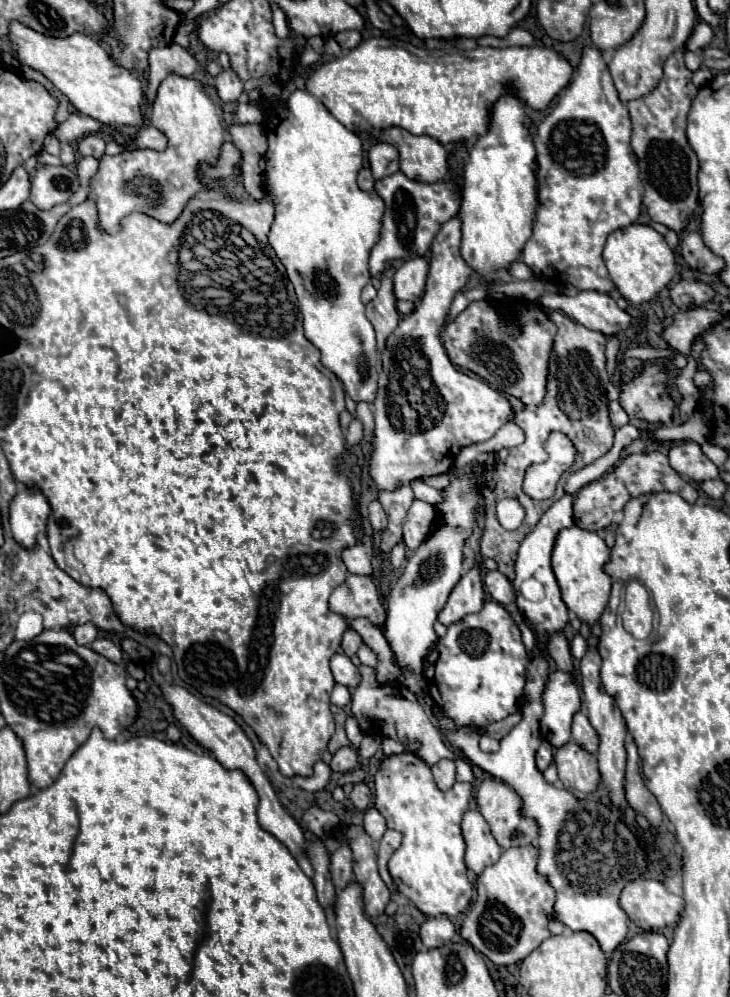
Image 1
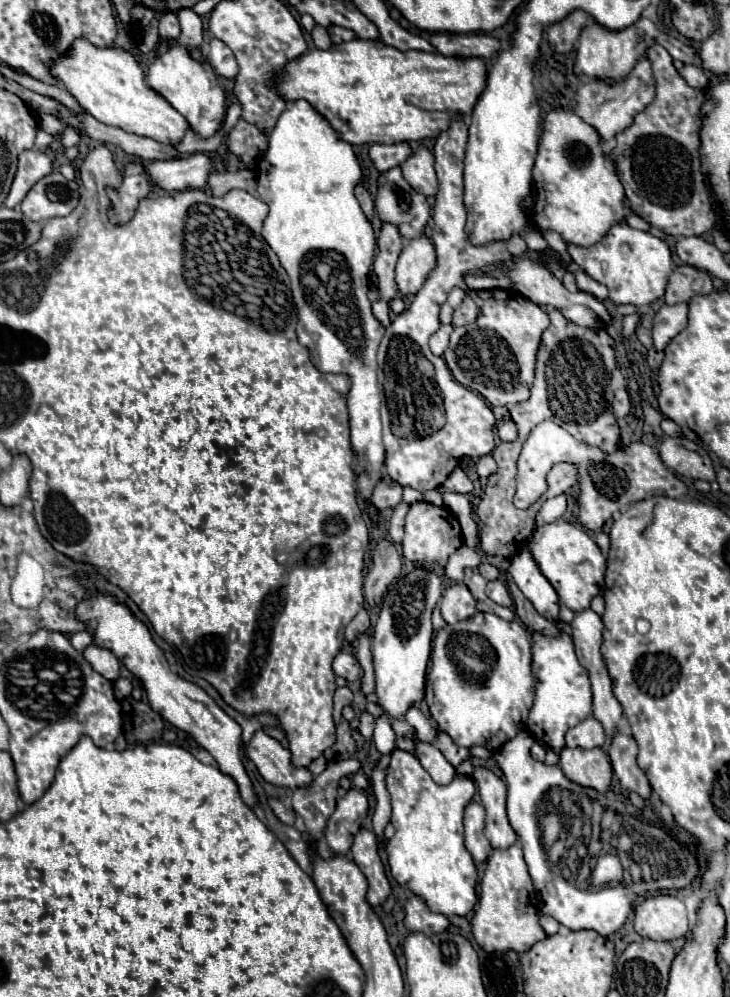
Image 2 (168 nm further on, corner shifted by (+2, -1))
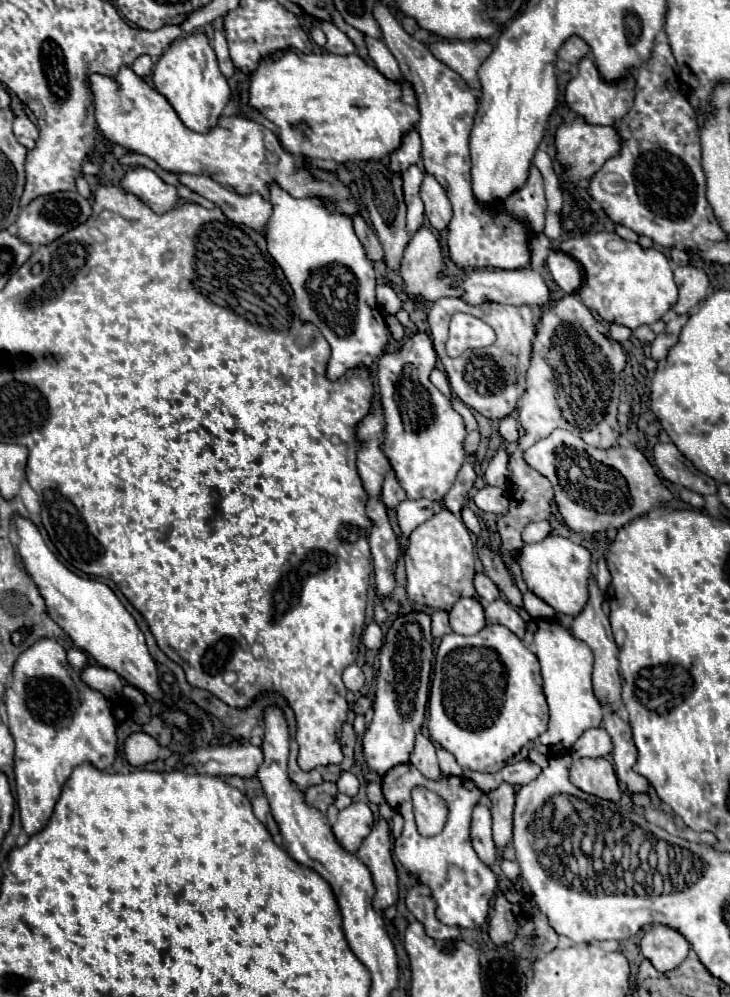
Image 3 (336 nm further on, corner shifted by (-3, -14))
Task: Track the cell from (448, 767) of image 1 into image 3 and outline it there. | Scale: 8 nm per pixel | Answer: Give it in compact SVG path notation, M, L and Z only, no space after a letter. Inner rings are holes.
M416 734L416 746L412 752L410 762L430 780L440 778L440 766L438 766L438 758L436 758L436 748L432 744L430 738L426 738L424 734Z

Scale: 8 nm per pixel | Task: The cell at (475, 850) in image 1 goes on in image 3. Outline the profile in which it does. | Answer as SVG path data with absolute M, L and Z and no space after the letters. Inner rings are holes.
M476 804L474 806L474 814L472 814L472 844L474 850L478 854L478 858L484 864L494 864L494 860L498 858L498 850L496 844L492 840L492 816L490 816L490 808L484 804Z

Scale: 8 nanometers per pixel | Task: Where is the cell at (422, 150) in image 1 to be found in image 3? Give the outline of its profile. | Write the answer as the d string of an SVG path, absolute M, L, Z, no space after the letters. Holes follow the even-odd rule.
M426 174L420 196L424 202L424 214L426 214L428 222L432 224L432 228L444 230L448 226L448 222L452 220L452 206L446 196L446 190L436 182L434 176Z

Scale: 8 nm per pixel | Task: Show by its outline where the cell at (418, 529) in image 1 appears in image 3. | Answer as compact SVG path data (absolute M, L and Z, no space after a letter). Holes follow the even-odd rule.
M442 508L430 520L420 524L406 540L404 550L406 562L406 596L414 604L432 606L450 612L458 598L476 596L474 590L474 574L476 574L476 556L474 544L470 538L470 530L464 526L460 518L456 518L450 510Z

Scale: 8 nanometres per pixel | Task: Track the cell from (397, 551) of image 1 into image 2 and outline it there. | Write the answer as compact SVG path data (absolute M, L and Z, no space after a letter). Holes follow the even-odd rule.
M399 503L393 509L391 521L389 521L389 535L391 535L391 541L393 543L401 543L403 541L403 525L405 525L407 509L409 509L409 505L405 505L405 503Z

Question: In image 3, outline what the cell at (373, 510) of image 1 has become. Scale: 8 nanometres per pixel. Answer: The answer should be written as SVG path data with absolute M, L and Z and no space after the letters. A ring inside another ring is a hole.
M390 470L386 476L384 476L384 486L382 486L382 500L388 508L396 508L402 500L406 500L406 494L404 494L404 488L400 486L394 470Z

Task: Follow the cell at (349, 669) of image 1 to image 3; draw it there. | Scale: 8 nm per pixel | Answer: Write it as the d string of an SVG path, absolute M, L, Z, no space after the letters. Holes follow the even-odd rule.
M350 664L346 670L344 670L344 684L348 690L352 692L358 692L362 686L364 686L364 674L362 670L356 666L356 664Z

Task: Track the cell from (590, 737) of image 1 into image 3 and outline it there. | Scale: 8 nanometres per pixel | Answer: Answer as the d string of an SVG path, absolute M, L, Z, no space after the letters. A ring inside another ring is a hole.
M590 728L586 730L578 742L572 746L570 756L574 760L580 758L606 758L612 752L612 738L604 728Z

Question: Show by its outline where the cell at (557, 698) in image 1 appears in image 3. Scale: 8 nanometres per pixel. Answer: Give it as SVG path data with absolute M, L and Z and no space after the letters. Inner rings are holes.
M530 620L526 626L524 646L538 658L540 676L542 676L542 692L550 708L548 730L538 736L536 748L544 756L562 756L566 754L576 738L588 728L596 728L602 724L604 710L594 696L592 688L592 664L594 656L584 642L574 638L568 628L564 628L558 620Z

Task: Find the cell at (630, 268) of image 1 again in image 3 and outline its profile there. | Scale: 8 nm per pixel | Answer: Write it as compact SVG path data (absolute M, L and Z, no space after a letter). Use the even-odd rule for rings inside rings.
M588 232L562 242L560 250L582 264L584 284L578 296L608 324L620 324L630 330L642 324L650 326L676 304L678 288L672 278L670 262L656 248L644 250L638 242L626 242L614 232Z

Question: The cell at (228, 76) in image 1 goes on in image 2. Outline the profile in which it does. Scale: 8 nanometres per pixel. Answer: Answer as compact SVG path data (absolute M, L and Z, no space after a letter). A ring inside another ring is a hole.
M211 39L209 47L207 47L207 61L213 67L213 71L225 79L235 79L239 73L239 65L237 65L231 49L219 39Z

